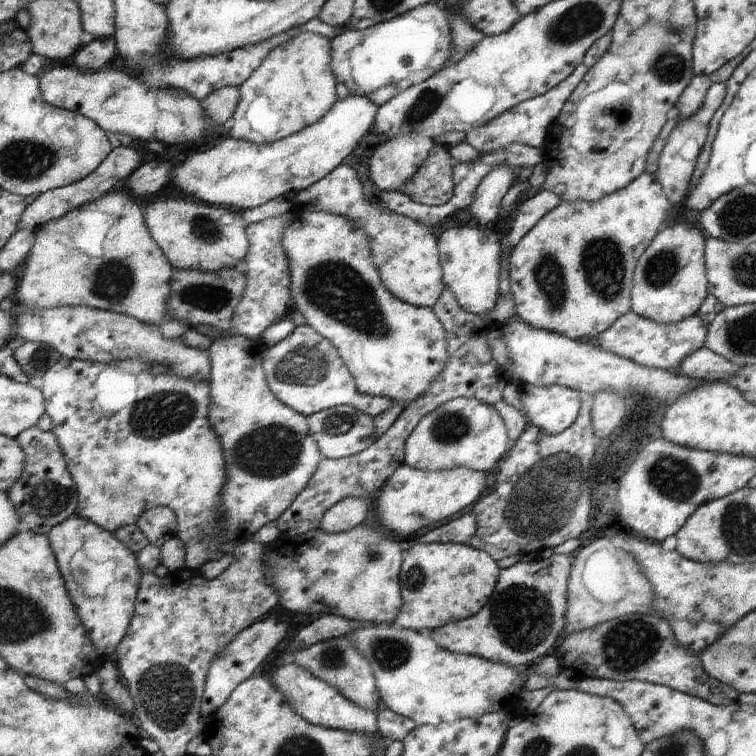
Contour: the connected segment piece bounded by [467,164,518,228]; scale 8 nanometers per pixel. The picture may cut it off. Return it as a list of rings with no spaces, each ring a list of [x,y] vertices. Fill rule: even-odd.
[[[500,164],[476,188],[467,210],[478,226],[494,227],[504,194],[517,180],[517,168]]]

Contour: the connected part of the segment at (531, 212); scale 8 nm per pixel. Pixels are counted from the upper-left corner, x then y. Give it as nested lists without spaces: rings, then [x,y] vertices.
[[[542,190],[534,197],[524,200],[518,206],[518,215],[512,224],[512,230],[505,236],[508,248],[501,250],[501,252],[510,255],[522,237],[526,236],[526,233],[530,232],[530,229],[534,228],[543,216],[554,210],[562,201],[556,194],[548,190]]]

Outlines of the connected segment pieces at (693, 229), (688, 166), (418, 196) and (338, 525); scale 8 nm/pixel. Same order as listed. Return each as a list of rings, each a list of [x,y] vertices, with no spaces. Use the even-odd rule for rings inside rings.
[[[687,223],[658,232],[636,263],[630,289],[631,311],[658,324],[676,324],[696,315],[708,296],[705,239],[699,227]]]
[[[712,83],[706,93],[702,108],[698,112],[695,112],[694,116],[690,116],[690,118],[682,120],[680,124],[676,124],[662,149],[658,170],[656,170],[655,175],[658,178],[660,186],[662,186],[664,196],[667,196],[673,205],[680,204],[686,200],[689,189],[691,188],[690,179],[696,166],[696,159],[706,142],[710,121],[716,110],[720,108],[725,94],[725,83]]]
[[[434,144],[426,158],[426,162],[418,168],[398,192],[406,194],[414,202],[437,207],[452,198],[454,177],[452,170],[459,162],[450,156],[448,146]]]
[[[345,498],[334,504],[322,517],[321,529],[328,534],[348,532],[361,525],[374,507],[373,498]]]

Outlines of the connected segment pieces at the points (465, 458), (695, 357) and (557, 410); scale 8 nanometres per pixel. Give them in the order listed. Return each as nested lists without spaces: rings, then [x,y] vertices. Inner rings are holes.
[[[455,398],[429,412],[412,430],[404,447],[404,464],[421,471],[469,468],[491,474],[510,446],[502,416],[478,399]]]
[[[706,347],[696,350],[694,354],[686,356],[680,363],[679,371],[706,381],[724,380],[730,378],[734,372],[738,372],[740,366],[722,358],[719,354],[708,350]]]
[[[522,384],[518,396],[529,425],[534,424],[548,434],[564,432],[574,424],[582,408],[578,391],[562,385],[532,386]]]

